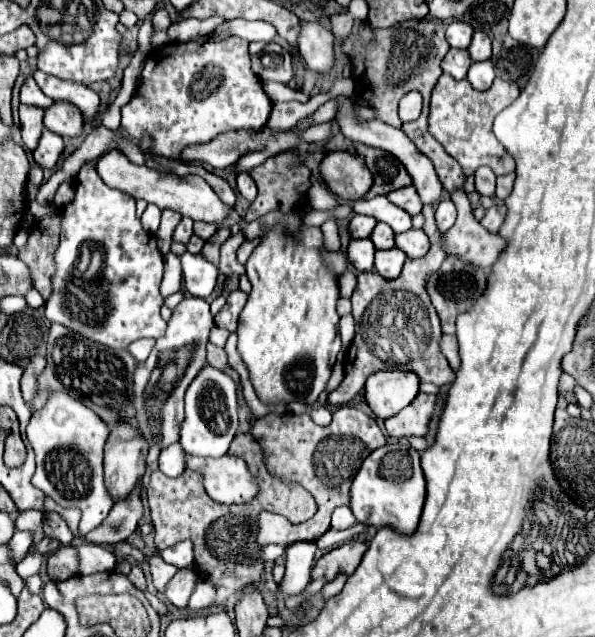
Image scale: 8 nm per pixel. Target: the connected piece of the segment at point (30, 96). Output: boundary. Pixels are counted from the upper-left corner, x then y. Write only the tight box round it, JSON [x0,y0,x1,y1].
[21,77,51,109]

